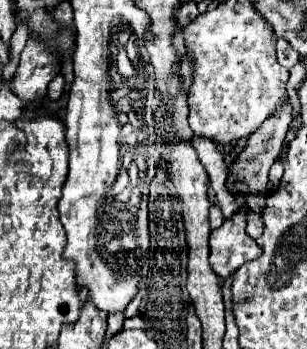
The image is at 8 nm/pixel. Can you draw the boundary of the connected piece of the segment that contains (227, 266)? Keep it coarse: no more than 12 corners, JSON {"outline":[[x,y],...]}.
{"outline":[[249,209],[211,231],[209,261],[221,279],[261,255],[245,231]]}

